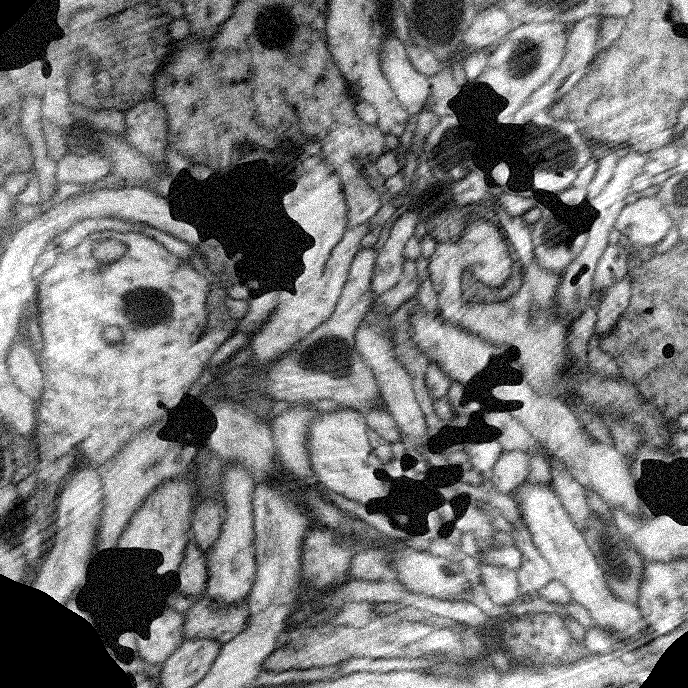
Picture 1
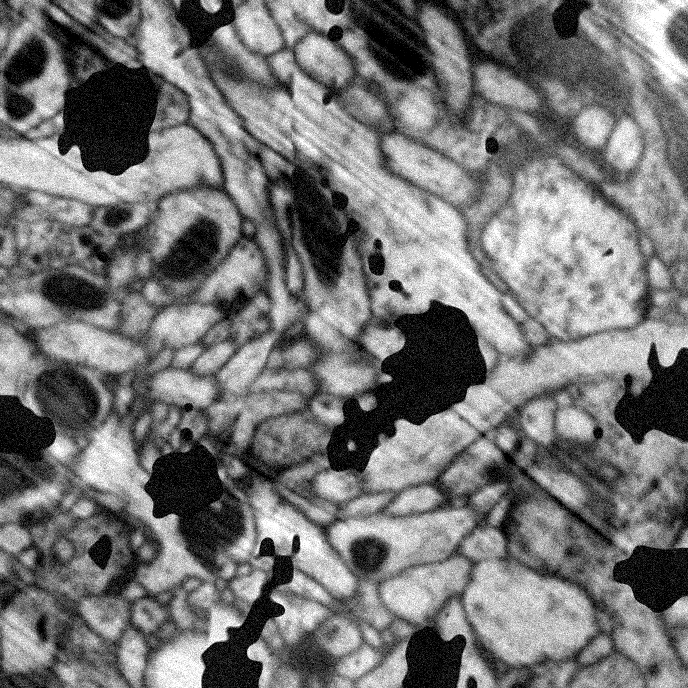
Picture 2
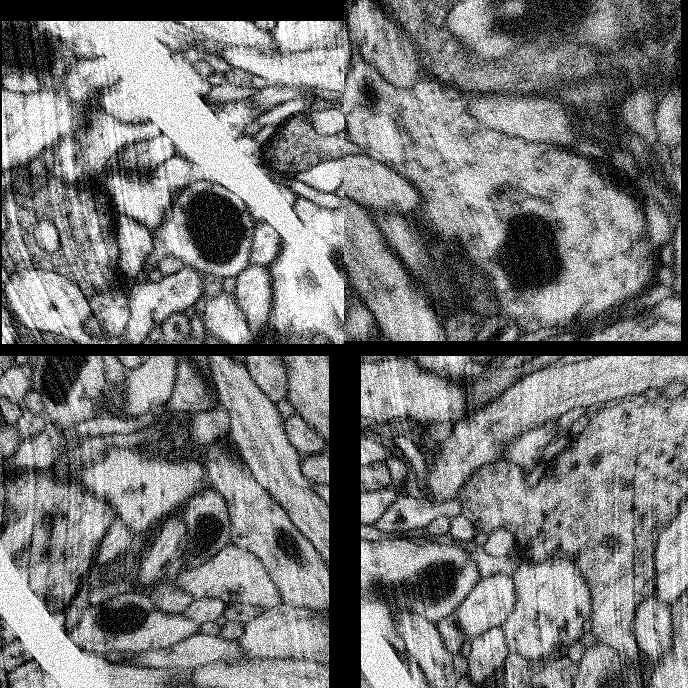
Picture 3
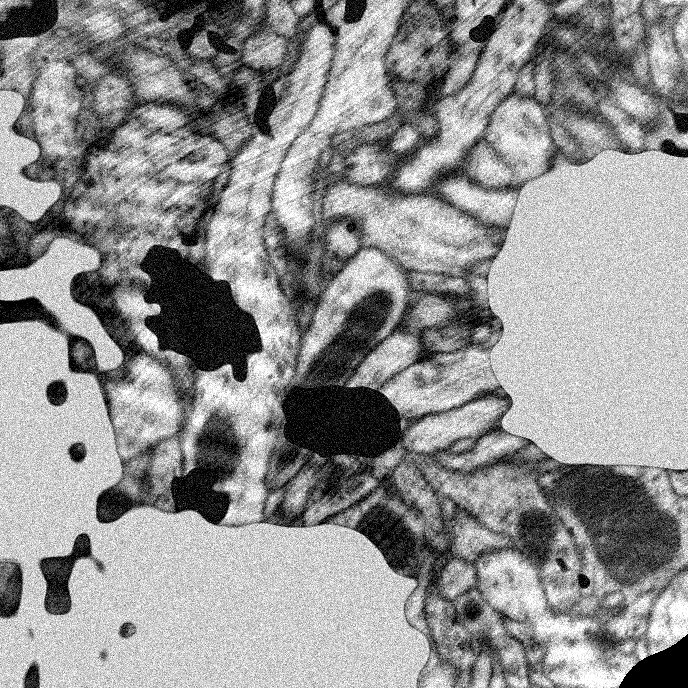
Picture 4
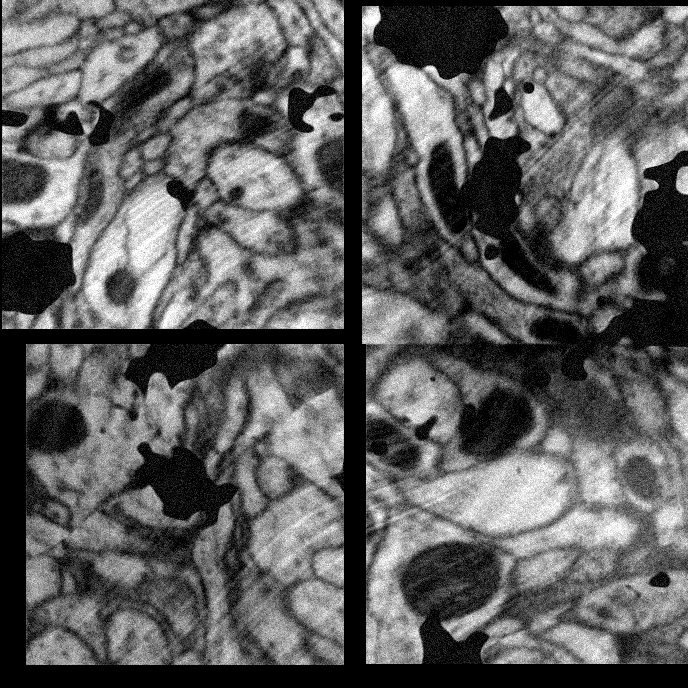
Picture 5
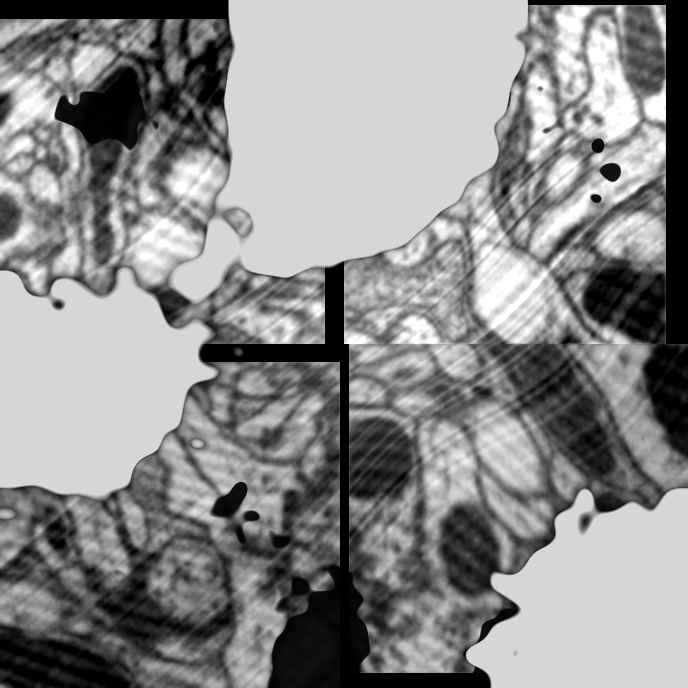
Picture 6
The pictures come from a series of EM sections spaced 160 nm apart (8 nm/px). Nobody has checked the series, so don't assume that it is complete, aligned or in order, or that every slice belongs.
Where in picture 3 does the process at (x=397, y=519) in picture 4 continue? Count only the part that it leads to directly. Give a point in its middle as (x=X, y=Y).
(x=206, y=515)

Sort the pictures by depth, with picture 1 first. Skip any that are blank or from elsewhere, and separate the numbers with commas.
1, 3, 2, 4, 6, 5

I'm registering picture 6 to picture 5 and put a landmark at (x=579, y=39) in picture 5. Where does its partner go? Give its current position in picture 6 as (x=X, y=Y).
(x=199, y=414)

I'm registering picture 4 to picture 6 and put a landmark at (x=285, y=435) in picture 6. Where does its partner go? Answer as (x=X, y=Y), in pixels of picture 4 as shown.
(x=239, y=63)

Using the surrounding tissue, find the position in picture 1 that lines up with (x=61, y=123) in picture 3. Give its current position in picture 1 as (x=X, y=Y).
(x=602, y=432)

